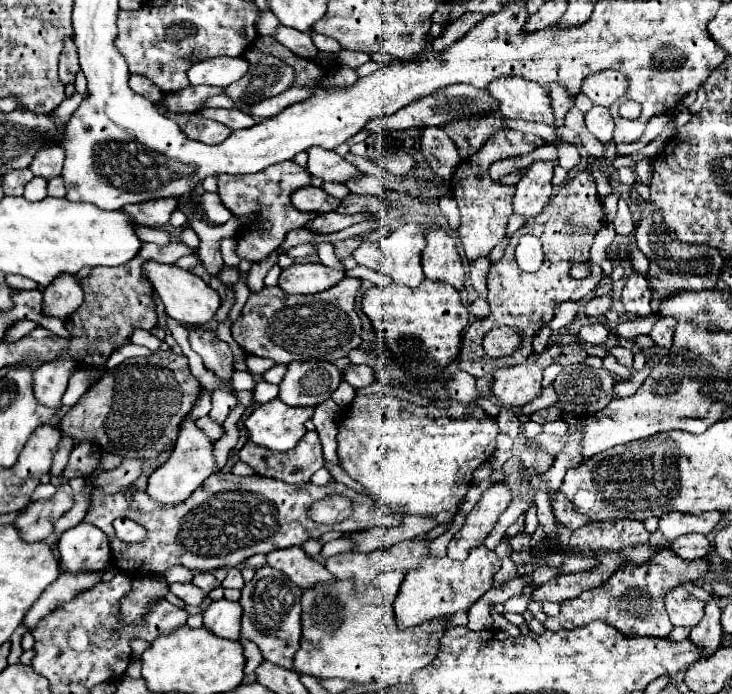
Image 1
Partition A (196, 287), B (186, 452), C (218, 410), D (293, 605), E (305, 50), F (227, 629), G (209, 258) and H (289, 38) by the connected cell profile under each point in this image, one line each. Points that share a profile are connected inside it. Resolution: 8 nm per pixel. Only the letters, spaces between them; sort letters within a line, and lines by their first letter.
A
B
C
D
E H
F
G

